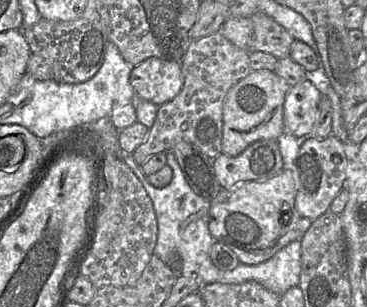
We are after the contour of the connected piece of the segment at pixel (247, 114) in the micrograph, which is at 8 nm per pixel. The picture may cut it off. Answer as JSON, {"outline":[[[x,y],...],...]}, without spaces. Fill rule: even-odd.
{"outline":[[[255,70],[230,88],[223,102],[222,153],[238,156],[250,144],[261,139],[277,140],[284,131],[283,110],[290,85],[280,76],[269,70]]]}

